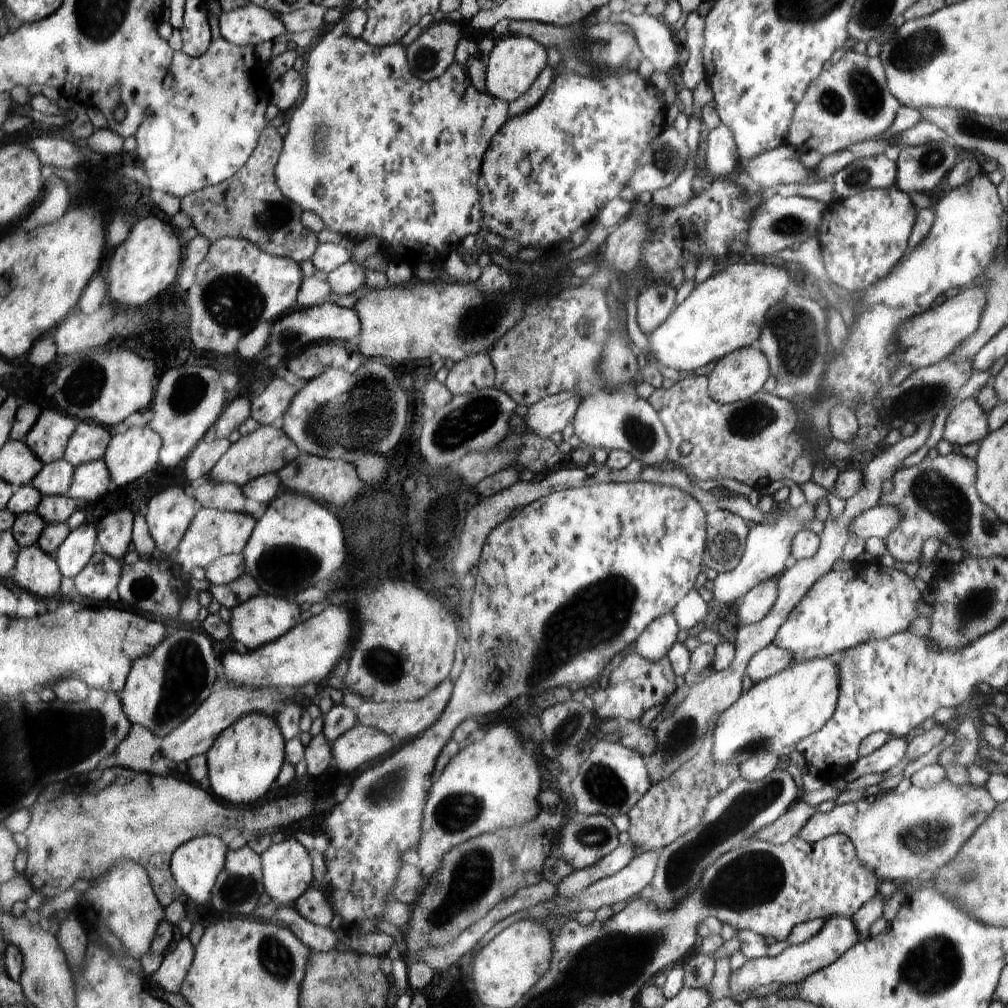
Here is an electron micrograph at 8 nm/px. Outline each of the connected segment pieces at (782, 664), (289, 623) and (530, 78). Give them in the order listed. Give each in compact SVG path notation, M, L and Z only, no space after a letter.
M770 643L766 648L751 656L747 664L746 674L753 683L757 683L774 676L791 664L791 652Z
M260 594L249 598L232 609L231 636L234 641L242 642L248 651L256 650L268 643L274 642L280 636L295 628L300 618L298 602L288 602L287 598Z
M520 35L501 37L486 59L488 61L486 68L487 91L491 92L492 96L508 103L522 97L548 64L546 50L542 48L542 45L536 44L532 37Z

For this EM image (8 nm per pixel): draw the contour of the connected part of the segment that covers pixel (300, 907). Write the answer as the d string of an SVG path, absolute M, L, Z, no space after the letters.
M320 885L308 888L302 896L297 898L296 910L306 920L323 927L330 926L334 916L325 896L325 889Z

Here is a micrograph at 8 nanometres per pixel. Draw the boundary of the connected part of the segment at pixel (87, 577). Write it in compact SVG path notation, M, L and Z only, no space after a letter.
M99 549L92 557L91 563L85 571L75 578L79 594L91 599L93 598L94 600L109 600L111 594L115 590L119 590L120 583L123 580L124 569L125 565L120 564L120 560Z

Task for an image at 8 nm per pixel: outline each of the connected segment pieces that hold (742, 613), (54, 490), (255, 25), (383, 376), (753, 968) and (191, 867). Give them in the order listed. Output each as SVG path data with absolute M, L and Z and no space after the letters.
M766 579L758 586L751 588L744 596L744 600L736 607L736 613L741 625L759 623L772 608L774 608L779 594L779 587L774 580Z
M65 458L48 463L35 478L34 484L44 495L68 495L75 481L77 466Z
M254 3L221 14L223 35L235 45L256 45L268 40L280 40L287 30L284 22L271 11Z
M368 360L366 364L362 364L362 368L358 368L356 374L326 368L324 374L309 380L306 386L294 395L288 410L281 418L280 426L302 453L354 464L368 452L380 454L382 450L388 452L390 448L394 448L404 434L406 416L408 400L402 388L398 390L398 382L392 370L386 364L382 366L382 362L378 360Z
M833 916L825 920L822 930L806 944L786 947L775 957L760 957L748 959L743 966L733 970L729 976L730 994L740 992L752 992L760 986L768 984L796 984L810 978L816 971L822 971L824 967L830 967L835 960L840 959L859 940L858 929L851 917Z
M204 835L183 844L173 856L173 871L180 890L190 896L196 903L204 904L212 898L212 891L218 884L218 879L227 867L230 854L228 844L220 836Z

